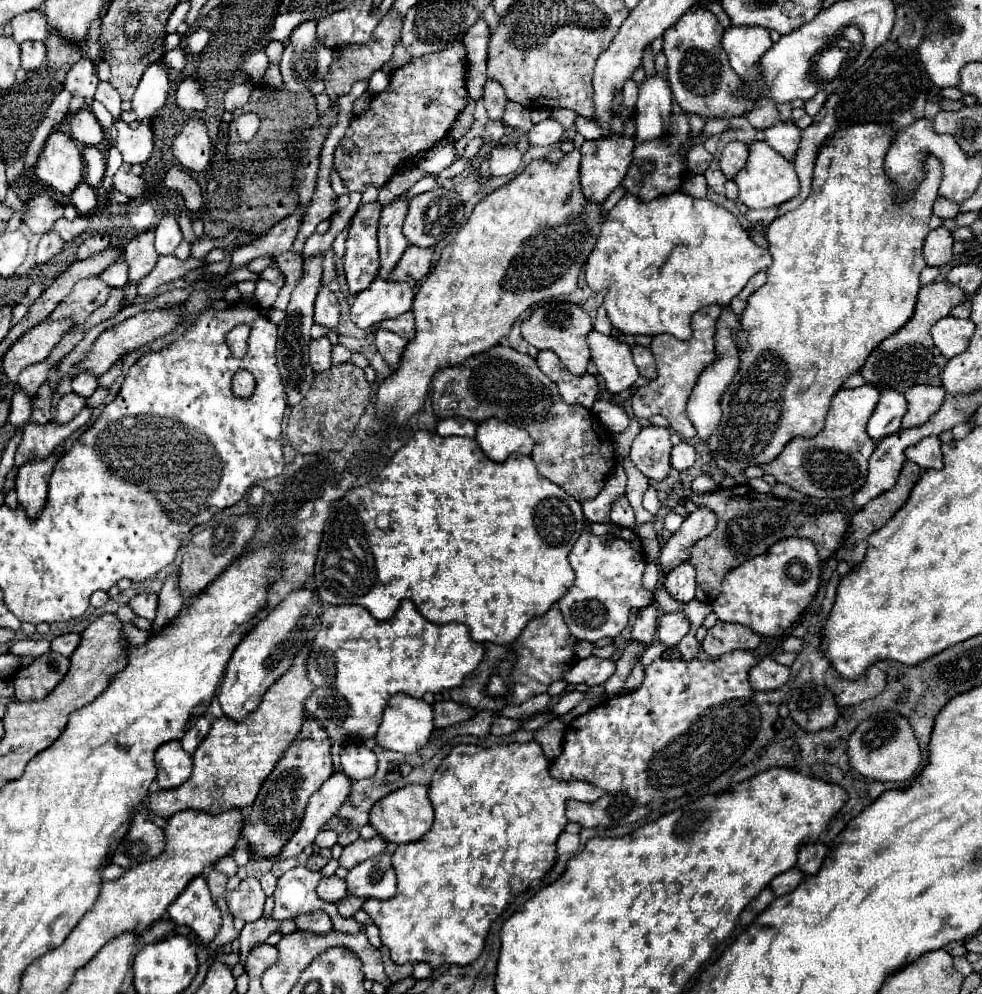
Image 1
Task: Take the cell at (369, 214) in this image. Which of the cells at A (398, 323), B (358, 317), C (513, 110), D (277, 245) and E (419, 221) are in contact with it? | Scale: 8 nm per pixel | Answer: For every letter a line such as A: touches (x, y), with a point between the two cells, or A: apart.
A: apart
B: touches (368, 287)
C: apart
D: apart
E: apart

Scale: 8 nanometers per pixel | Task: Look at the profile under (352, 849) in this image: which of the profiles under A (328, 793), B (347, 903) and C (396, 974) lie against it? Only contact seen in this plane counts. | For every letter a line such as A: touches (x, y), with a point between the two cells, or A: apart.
A: apart
B: apart
C: apart

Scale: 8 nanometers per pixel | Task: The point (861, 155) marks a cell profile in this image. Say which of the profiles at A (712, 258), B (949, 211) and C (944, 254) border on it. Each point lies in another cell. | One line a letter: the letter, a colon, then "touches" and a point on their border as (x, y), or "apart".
A: touches (771, 259)
B: touches (933, 204)
C: touches (921, 248)

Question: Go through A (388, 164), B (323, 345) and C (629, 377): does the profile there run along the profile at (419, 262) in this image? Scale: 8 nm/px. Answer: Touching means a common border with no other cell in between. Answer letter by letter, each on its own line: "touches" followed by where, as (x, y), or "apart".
A: apart
B: apart
C: apart

